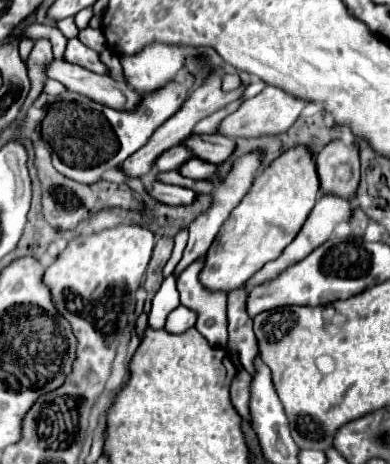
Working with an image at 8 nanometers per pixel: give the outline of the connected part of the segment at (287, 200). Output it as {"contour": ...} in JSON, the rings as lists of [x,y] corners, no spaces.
{"contour":[[[294,147],[294,149],[286,151],[284,155],[280,155],[278,159],[274,159],[254,179],[246,197],[240,201],[240,205],[234,209],[234,213],[230,213],[230,217],[222,225],[218,237],[212,241],[212,245],[206,253],[206,259],[204,259],[202,273],[200,273],[202,285],[206,285],[206,289],[210,289],[212,293],[222,289],[222,293],[226,293],[226,295],[234,289],[244,287],[246,281],[258,269],[262,269],[262,265],[266,265],[266,261],[274,261],[274,257],[278,257],[278,253],[282,253],[282,249],[286,249],[286,245],[290,245],[290,241],[294,241],[294,237],[298,235],[298,229],[302,229],[302,225],[306,223],[306,217],[310,215],[310,209],[318,201],[318,195],[320,195],[320,183],[318,183],[318,175],[316,175],[316,161],[304,147]]]}

